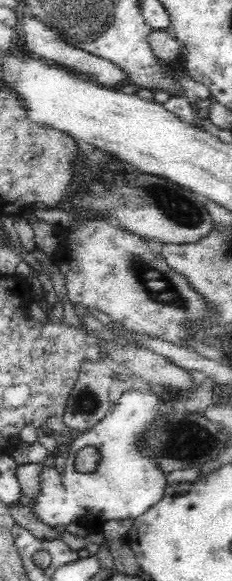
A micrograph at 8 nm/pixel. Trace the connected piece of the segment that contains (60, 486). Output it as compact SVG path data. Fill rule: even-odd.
M132 389L123 391L120 398L113 402L113 409L93 429L77 435L72 444L65 448L66 462L63 472L58 472L54 466L43 467L41 477L39 477L41 493L33 499L35 500L33 510L35 510L37 517L49 526L66 526L72 521L81 521L91 529L98 529L102 522L111 521L111 519L137 519L139 515L143 515L143 511L147 511L147 507L153 507L163 497L165 475L159 473L157 463L151 463L151 459L145 459L139 453L135 453L137 451L135 441L143 435L143 431L147 429L147 423L153 417L167 413L169 409L171 409L171 405L163 403L157 397L157 391L147 391L147 393ZM86 445L96 447L101 456L95 471L82 473L75 470L74 461L79 450Z

